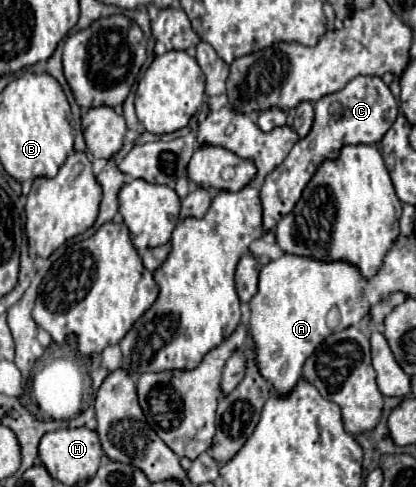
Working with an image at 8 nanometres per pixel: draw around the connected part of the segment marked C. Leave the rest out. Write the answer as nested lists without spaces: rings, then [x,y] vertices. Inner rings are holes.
[[[359,75],[351,79],[341,91],[331,93],[315,101],[315,121],[307,137],[299,139],[285,161],[265,177],[263,183],[263,229],[269,231],[277,225],[277,221],[287,215],[301,197],[301,191],[317,171],[323,159],[335,159],[343,145],[357,145],[357,143],[379,143],[387,129],[395,123],[399,115],[399,105],[383,83],[381,77],[375,75]]]

